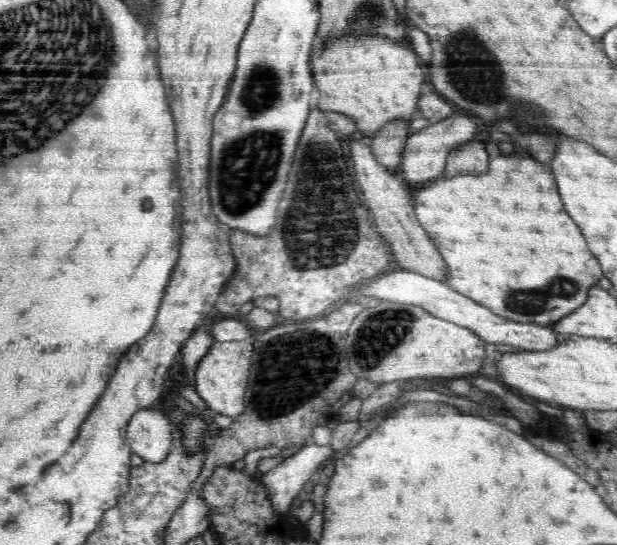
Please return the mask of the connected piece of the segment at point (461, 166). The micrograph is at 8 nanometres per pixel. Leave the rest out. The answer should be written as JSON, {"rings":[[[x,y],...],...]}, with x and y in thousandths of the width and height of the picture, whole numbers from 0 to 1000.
{"rings":[[[760,259],[728,281],[718,325],[786,317],[793,312],[793,294],[793,281],[783,262]]]}

